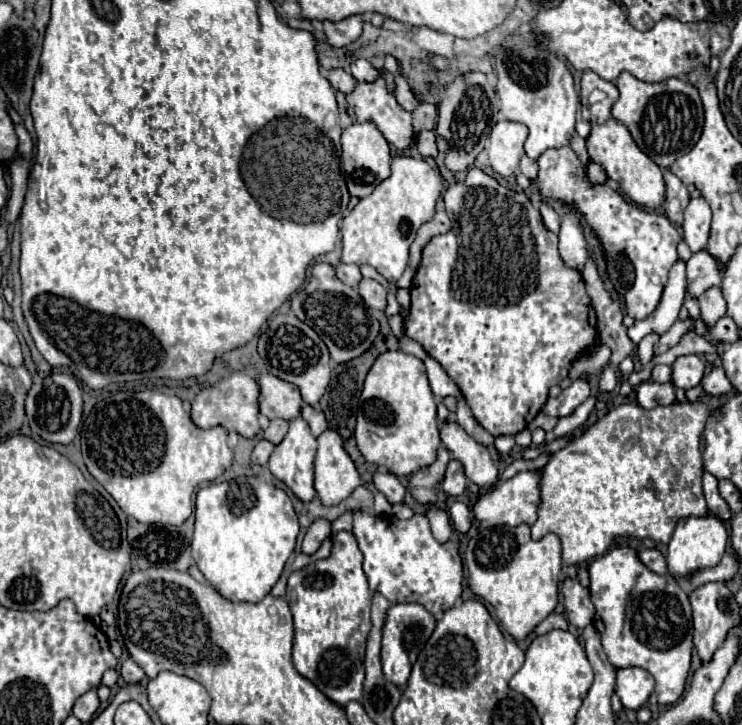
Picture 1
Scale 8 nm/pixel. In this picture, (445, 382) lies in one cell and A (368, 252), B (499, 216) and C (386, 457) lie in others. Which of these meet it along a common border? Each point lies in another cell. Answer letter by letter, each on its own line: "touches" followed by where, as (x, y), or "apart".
A: apart
B: touches (446, 372)
C: touches (429, 381)

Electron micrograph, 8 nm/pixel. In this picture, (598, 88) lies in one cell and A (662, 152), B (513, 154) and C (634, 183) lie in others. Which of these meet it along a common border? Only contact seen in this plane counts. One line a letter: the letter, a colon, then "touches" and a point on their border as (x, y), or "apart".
A: touches (616, 99)
B: apart
C: touches (602, 123)

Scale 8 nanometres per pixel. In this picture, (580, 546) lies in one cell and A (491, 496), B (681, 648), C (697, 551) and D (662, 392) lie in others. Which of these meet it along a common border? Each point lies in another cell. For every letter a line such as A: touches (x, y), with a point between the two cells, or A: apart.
A: touches (540, 497)
B: touches (600, 556)
C: touches (683, 518)
D: touches (654, 407)

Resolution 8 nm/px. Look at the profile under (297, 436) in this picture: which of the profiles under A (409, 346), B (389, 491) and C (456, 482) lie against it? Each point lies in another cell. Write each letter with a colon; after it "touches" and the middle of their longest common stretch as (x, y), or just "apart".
A: apart
B: apart
C: apart

